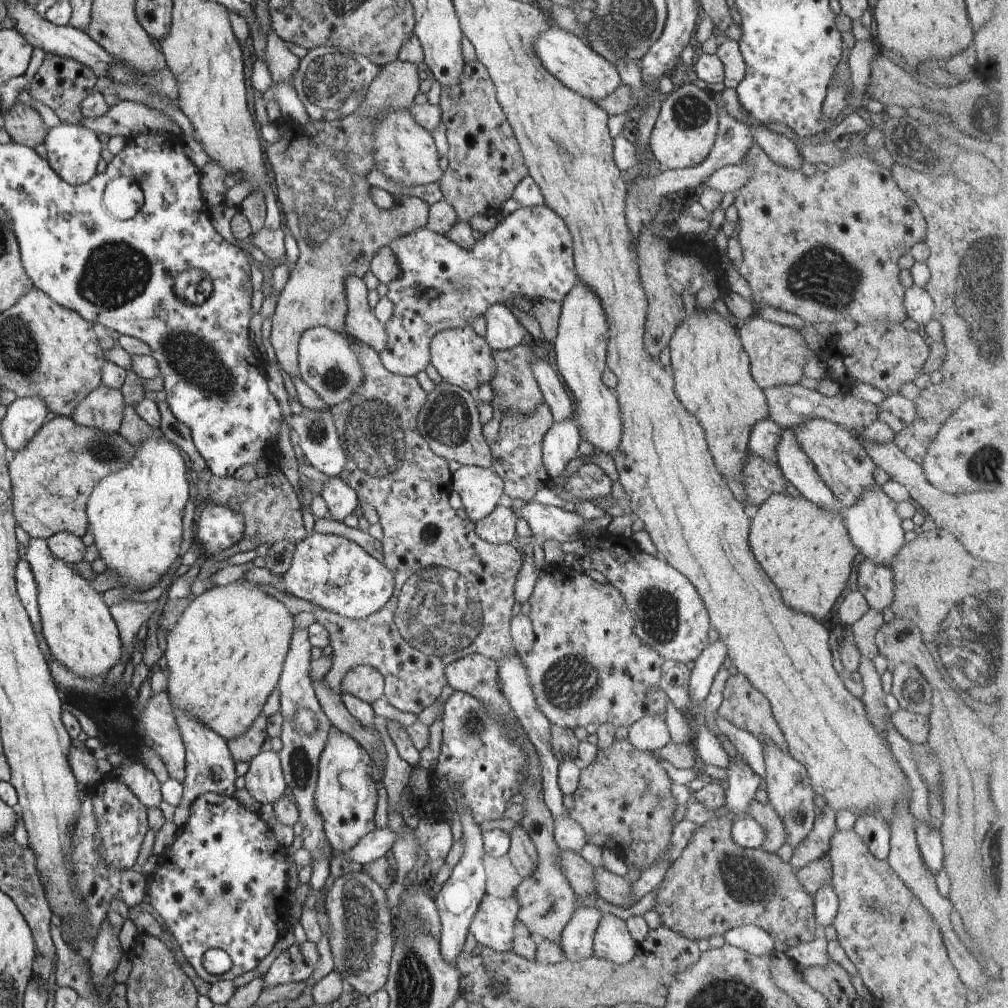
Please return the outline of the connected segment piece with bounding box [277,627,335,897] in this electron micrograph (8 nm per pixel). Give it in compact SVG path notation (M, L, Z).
M294 628L290 646L285 656L283 671L277 684L280 688L281 705L279 710L284 719L282 732L279 736L283 742L283 748L278 752L278 755L286 784L292 790L294 802L299 810L299 820L303 824L303 833L301 834L304 838L303 847L308 849L313 858L309 884L316 897L318 897L319 893L325 892L324 886L326 886L326 880L330 876L329 864L335 854L328 842L323 827L323 818L315 805L317 768L321 752L328 738L328 732L330 732L331 722L320 706L309 675L309 669L312 668L310 649L309 629Z

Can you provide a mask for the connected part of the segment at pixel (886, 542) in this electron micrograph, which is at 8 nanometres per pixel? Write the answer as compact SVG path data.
M881 486L868 487L856 499L856 502L843 511L846 530L854 546L864 554L866 559L873 560L876 564L890 566L893 558L906 544L904 541L905 530L902 529L903 519L897 511L897 502L894 502Z

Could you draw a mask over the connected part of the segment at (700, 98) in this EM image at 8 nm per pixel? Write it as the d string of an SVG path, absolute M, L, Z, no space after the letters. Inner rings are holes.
M684 82L675 87L661 104L649 146L656 163L669 169L695 167L706 160L714 146L719 125L719 106L703 85Z

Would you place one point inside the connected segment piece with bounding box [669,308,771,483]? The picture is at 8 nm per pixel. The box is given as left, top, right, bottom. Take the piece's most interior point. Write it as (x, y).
(712, 376)

